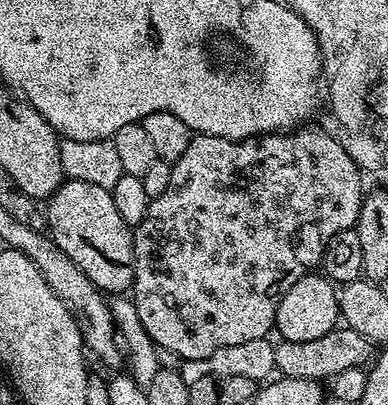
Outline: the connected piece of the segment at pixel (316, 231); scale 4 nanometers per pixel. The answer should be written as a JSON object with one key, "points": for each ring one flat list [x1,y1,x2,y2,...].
{"points":[[304,124,291,132,277,132,271,136,257,136,243,140,193,133,190,144,186,144,186,152,182,152,182,156,178,156,178,160,172,163,172,175,166,192,149,201,146,216,142,221,135,223,132,232,134,244,132,267,136,278,132,281,130,294,136,303,138,320,142,320,142,328,146,328,146,332,160,350,168,350,177,359,207,360,219,346,268,338,276,325,276,313,282,296,286,296,288,289,300,277,315,271,320,266,330,236,355,227,360,205,366,193,366,186,360,183,362,171,354,159,344,151,344,143,335,133,327,134,326,131,312,125]]}

